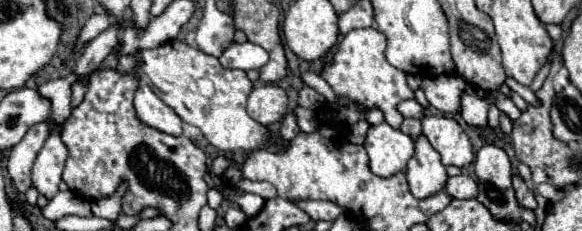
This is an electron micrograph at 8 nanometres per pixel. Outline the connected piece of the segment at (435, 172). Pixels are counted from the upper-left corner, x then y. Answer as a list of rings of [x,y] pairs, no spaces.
[[[420,137],[416,141],[416,153],[408,161],[406,179],[416,199],[428,199],[444,191],[444,183],[448,181],[446,167],[442,165],[440,155],[430,147],[426,137]]]

